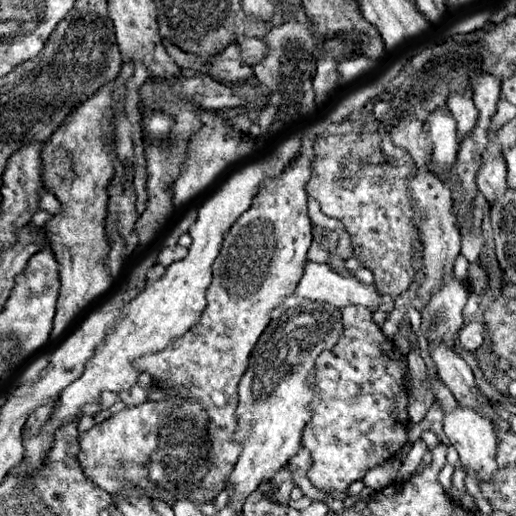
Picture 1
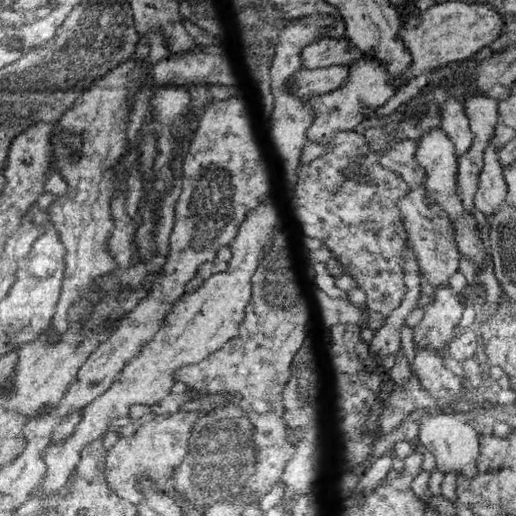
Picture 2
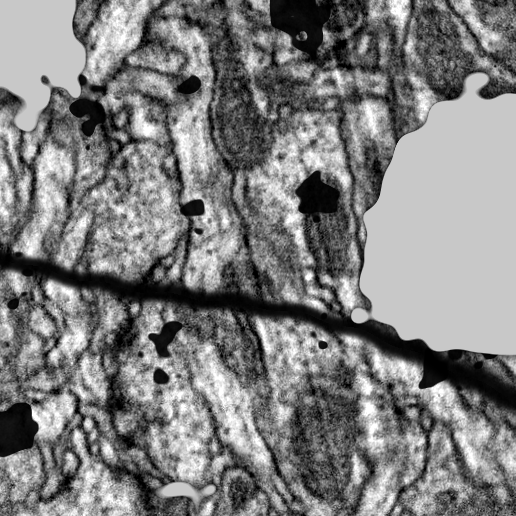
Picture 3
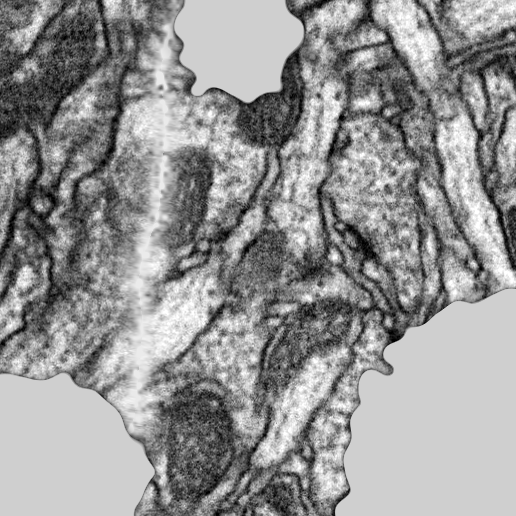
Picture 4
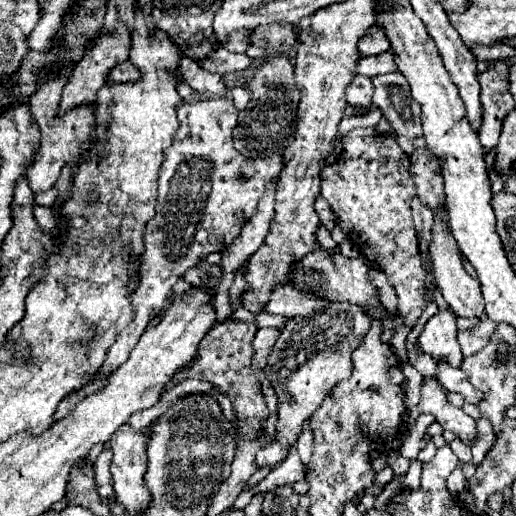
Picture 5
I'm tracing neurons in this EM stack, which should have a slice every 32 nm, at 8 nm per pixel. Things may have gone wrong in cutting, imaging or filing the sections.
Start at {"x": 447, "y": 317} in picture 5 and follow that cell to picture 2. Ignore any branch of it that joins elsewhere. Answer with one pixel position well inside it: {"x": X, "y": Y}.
{"x": 436, "y": 379}

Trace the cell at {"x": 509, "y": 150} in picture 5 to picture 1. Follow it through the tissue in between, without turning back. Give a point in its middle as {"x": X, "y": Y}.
{"x": 493, "y": 179}

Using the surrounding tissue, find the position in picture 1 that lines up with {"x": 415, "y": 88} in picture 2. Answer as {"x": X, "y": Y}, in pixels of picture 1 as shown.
{"x": 421, "y": 61}

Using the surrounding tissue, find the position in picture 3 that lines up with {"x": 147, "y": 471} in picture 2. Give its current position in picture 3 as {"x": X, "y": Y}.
{"x": 387, "y": 459}

